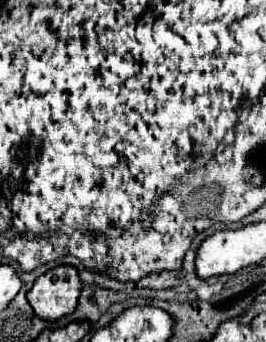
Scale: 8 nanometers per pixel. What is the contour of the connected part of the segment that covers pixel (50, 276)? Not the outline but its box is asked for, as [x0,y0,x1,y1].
[27,266,81,320]

